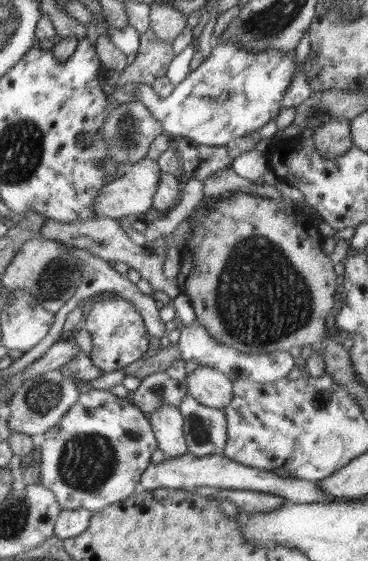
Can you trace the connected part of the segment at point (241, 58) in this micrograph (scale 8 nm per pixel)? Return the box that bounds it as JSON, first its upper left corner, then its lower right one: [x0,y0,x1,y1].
[135,38,296,147]

